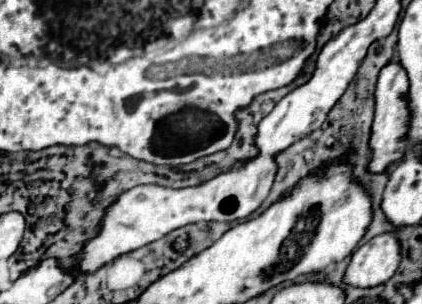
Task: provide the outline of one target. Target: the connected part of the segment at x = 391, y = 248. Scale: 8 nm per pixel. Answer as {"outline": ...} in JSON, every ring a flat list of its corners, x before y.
{"outline":[[381,233,361,245,345,271,345,283,375,287,391,279,401,261,401,243,393,233]]}

